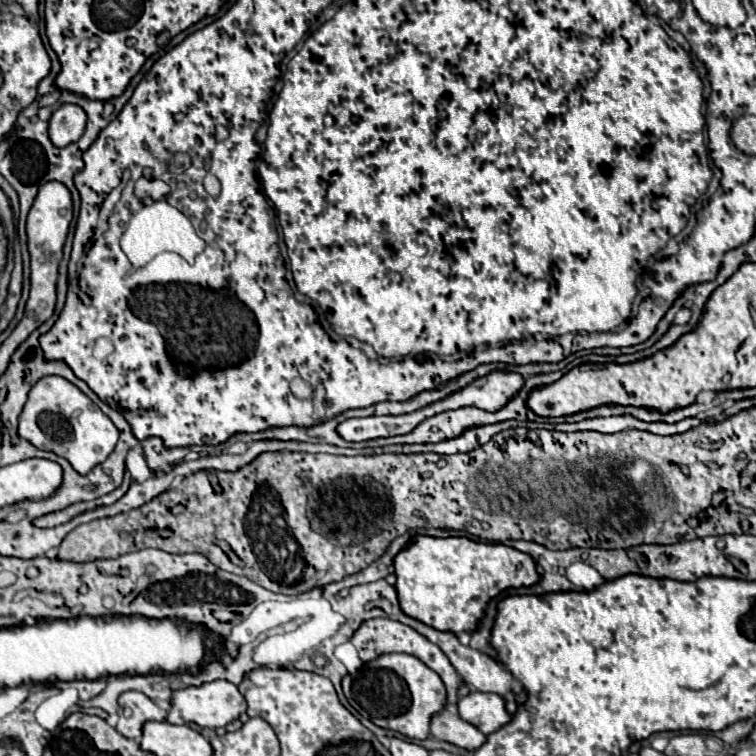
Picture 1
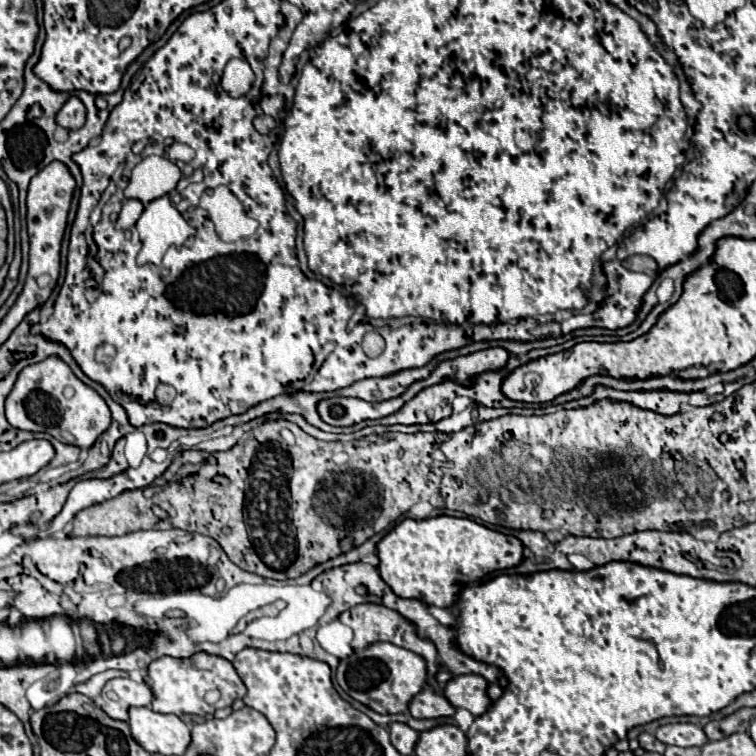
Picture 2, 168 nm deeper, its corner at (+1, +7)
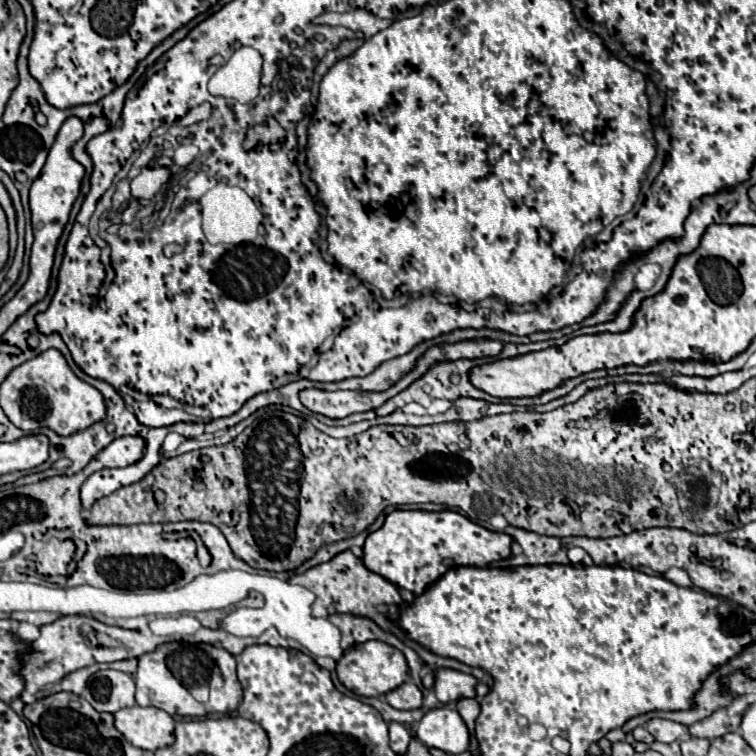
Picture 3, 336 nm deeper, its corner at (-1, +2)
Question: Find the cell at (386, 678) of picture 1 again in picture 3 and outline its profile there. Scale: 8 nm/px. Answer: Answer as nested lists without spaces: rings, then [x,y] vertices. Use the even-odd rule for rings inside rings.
[[[366,641],[356,643],[344,651],[344,655],[336,663],[336,675],[340,683],[356,695],[382,697],[408,679],[408,665],[404,655],[400,655],[400,651],[396,651],[392,645],[380,641]]]

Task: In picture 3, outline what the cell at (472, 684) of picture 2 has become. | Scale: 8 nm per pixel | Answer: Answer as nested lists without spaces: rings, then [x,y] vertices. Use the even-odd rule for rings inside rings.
[[[436,669],[434,671],[434,693],[440,703],[458,701],[462,697],[474,697],[476,691],[476,679],[468,673],[456,671],[456,669]]]

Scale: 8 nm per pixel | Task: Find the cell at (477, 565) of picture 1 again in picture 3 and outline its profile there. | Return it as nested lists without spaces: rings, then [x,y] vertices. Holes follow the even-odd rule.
[[[396,509],[384,517],[378,531],[372,531],[362,545],[362,563],[400,585],[414,595],[422,593],[430,583],[440,579],[448,569],[458,565],[486,567],[492,561],[510,557],[512,539],[506,533],[496,533],[478,523],[472,523],[464,515],[444,509],[444,511],[404,511]]]

